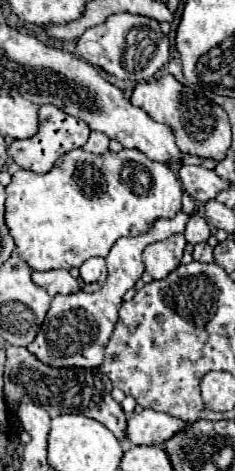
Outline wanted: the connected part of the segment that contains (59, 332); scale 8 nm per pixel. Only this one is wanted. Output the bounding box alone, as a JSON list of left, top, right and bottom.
[27,210,191,368]

